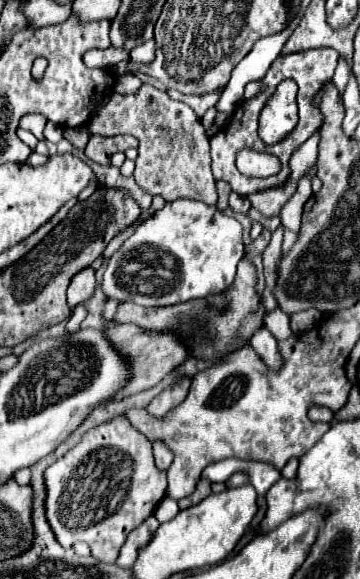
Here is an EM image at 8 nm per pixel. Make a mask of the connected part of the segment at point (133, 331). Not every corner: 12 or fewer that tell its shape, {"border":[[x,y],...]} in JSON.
{"border":[[107,323],[131,367],[109,401],[151,389],[189,357],[173,333]]}

